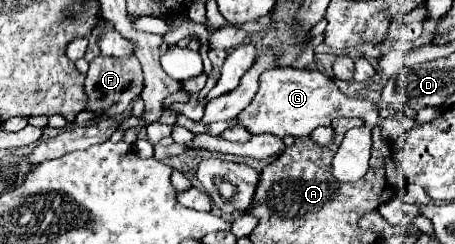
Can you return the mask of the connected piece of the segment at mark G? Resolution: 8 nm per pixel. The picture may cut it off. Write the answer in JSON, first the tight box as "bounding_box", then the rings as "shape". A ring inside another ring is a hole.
{"bounding_box":[237,66,379,138],"shape":[[[277,66],[261,74],[259,92],[253,102],[237,116],[239,124],[245,126],[251,134],[275,134],[279,138],[291,136],[309,136],[317,126],[329,126],[337,116],[355,116],[365,122],[367,128],[379,124],[379,108],[365,100],[365,98],[349,98],[337,90],[333,82],[319,70],[305,70],[305,68],[291,68],[291,66]]]}

